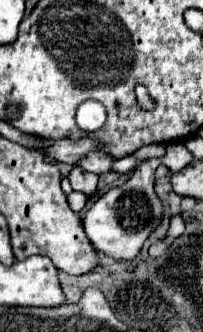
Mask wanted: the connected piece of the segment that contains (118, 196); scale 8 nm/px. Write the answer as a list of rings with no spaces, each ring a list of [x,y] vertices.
[[[134,169],[134,175],[126,181],[126,185],[120,189],[110,189],[90,207],[84,217],[84,231],[94,249],[102,251],[104,255],[112,259],[134,259],[140,253],[142,243],[160,223],[162,215],[164,205],[154,193],[154,179],[146,173],[140,175],[140,171]]]

